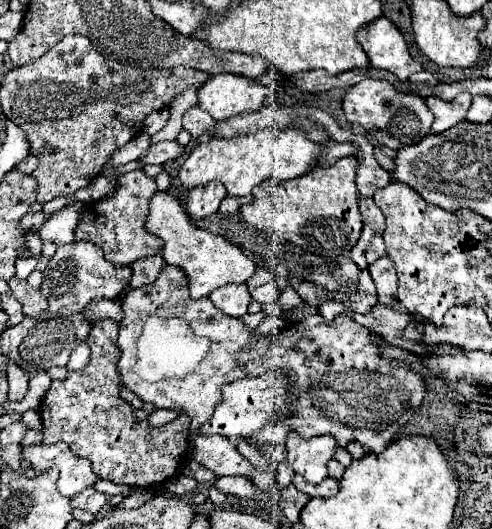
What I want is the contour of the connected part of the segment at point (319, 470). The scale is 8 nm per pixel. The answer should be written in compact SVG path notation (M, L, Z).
M290 431L286 437L286 461L296 473L304 475L306 481L320 483L328 475L326 465L332 459L336 447L338 445L332 435L304 439L296 431Z

